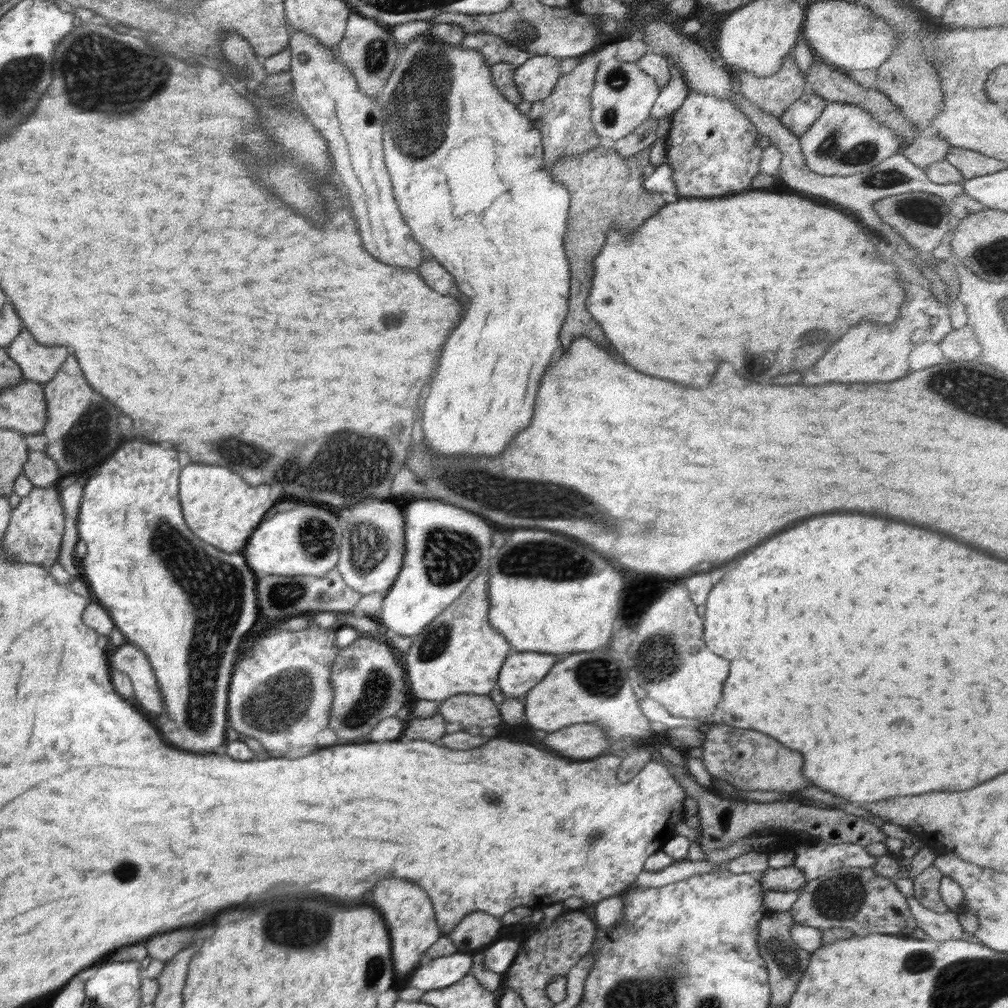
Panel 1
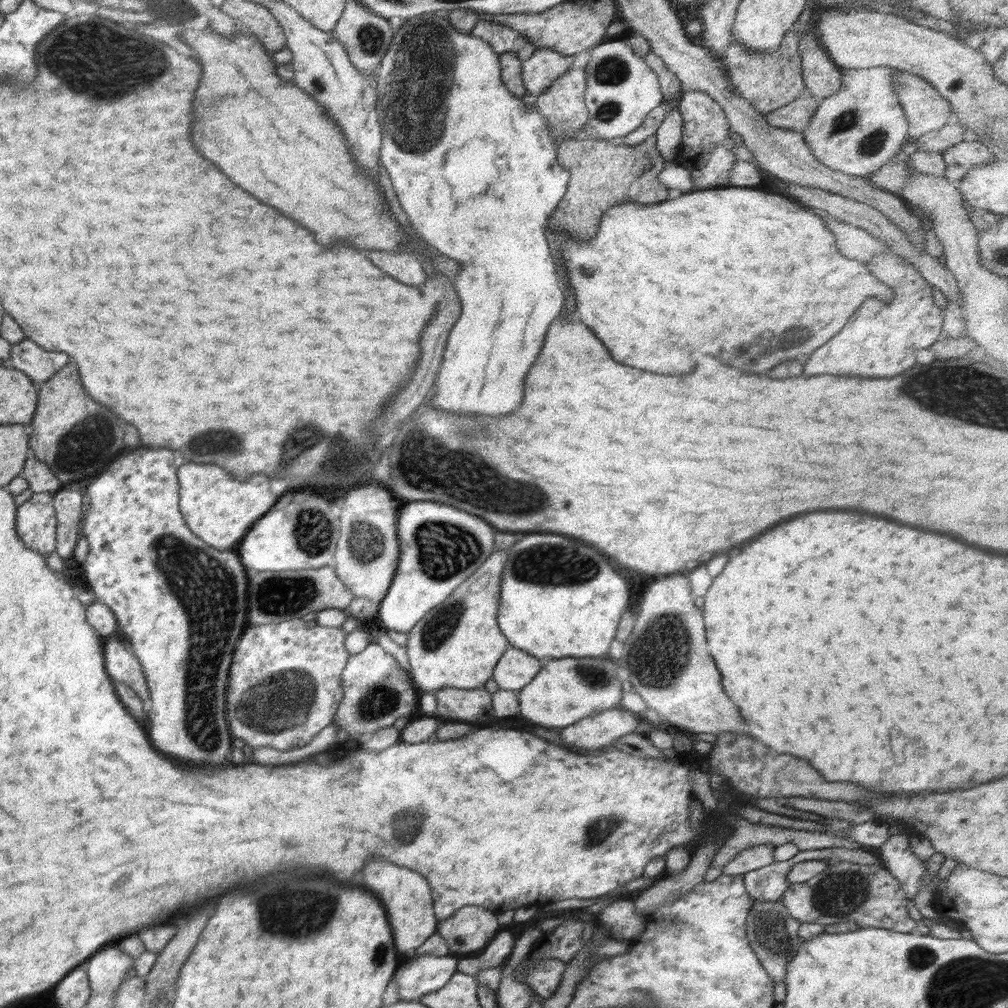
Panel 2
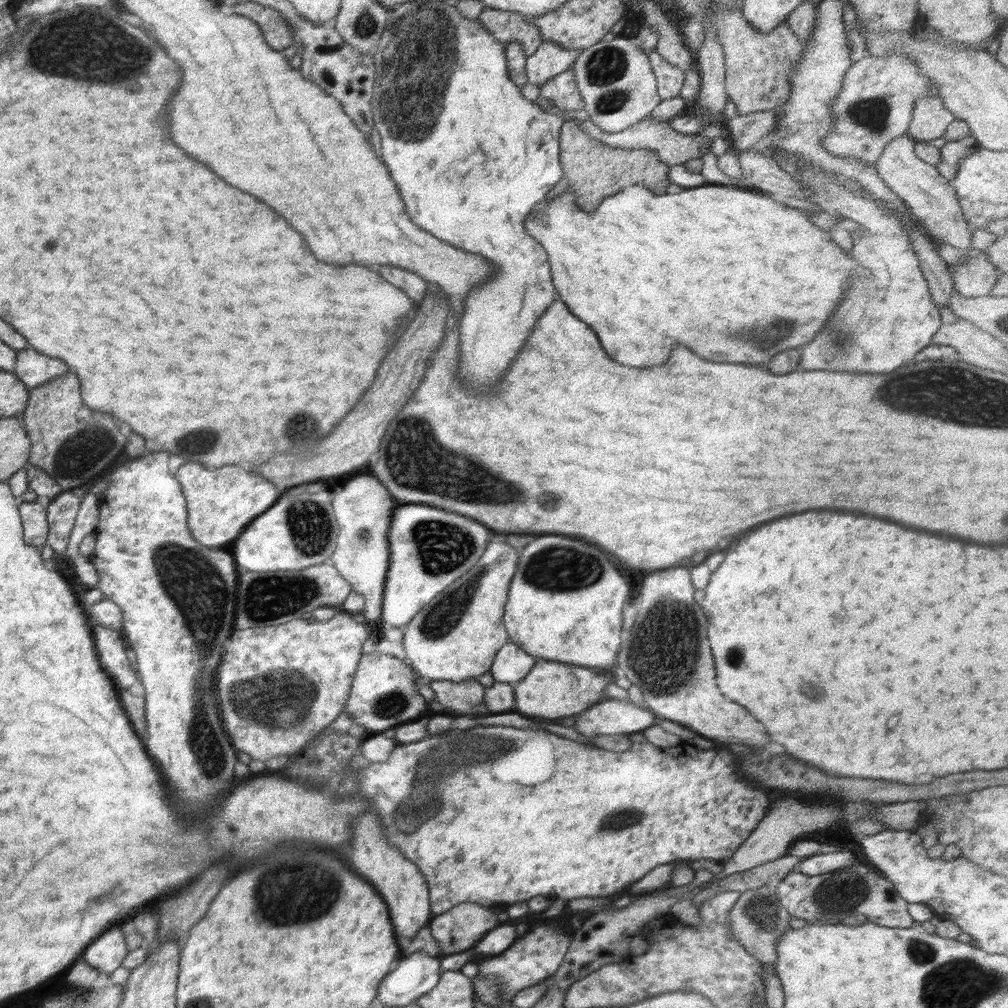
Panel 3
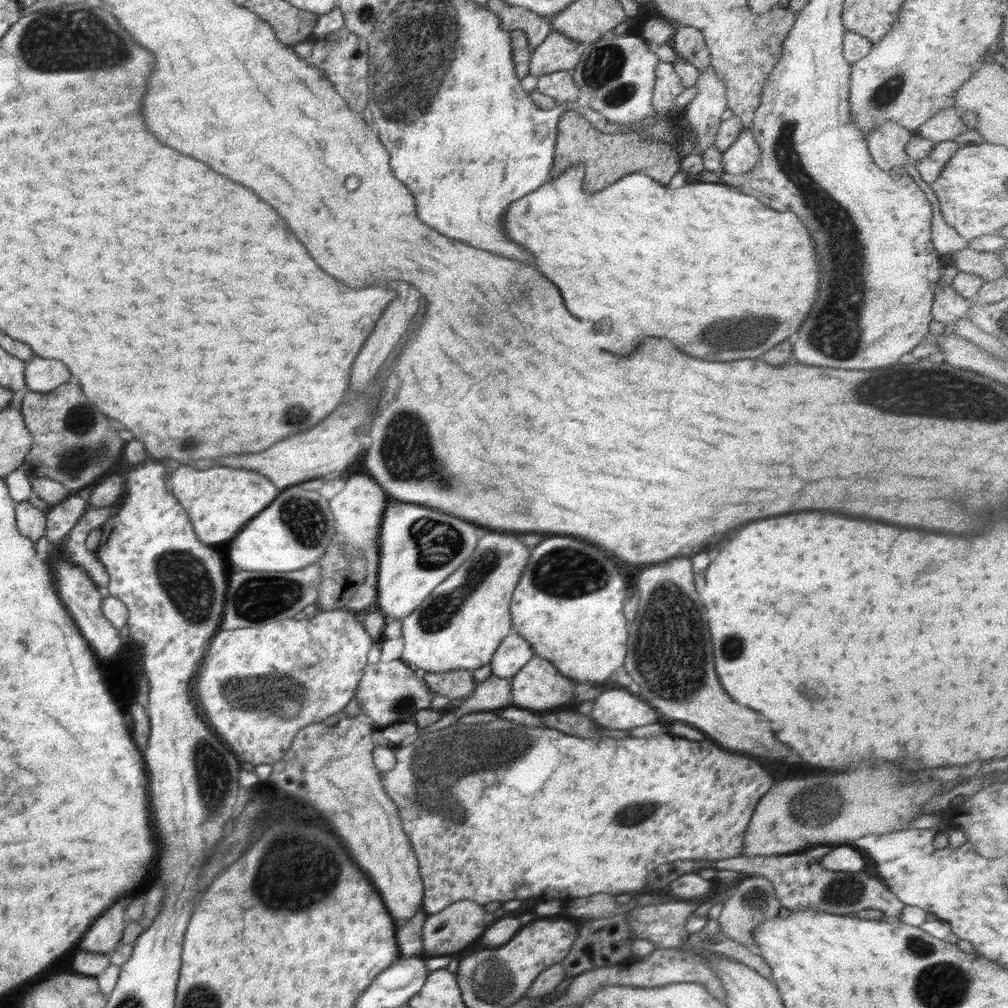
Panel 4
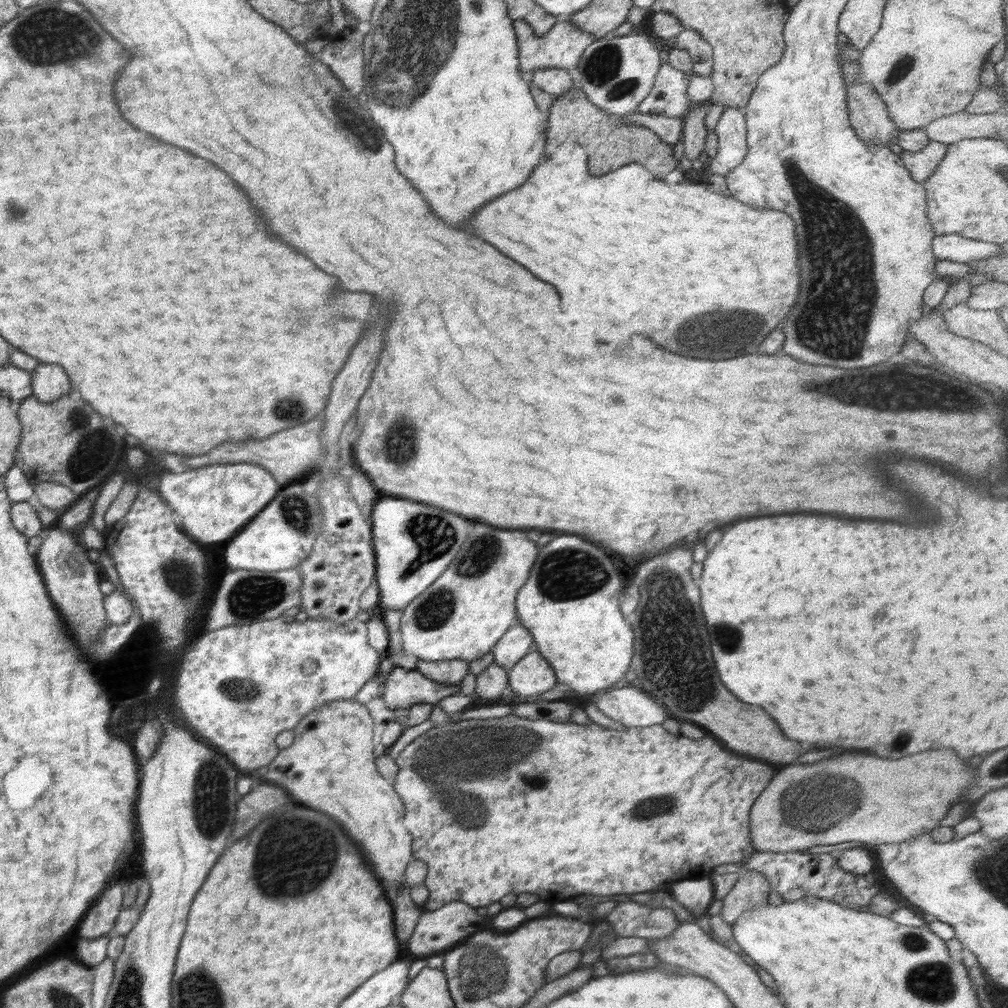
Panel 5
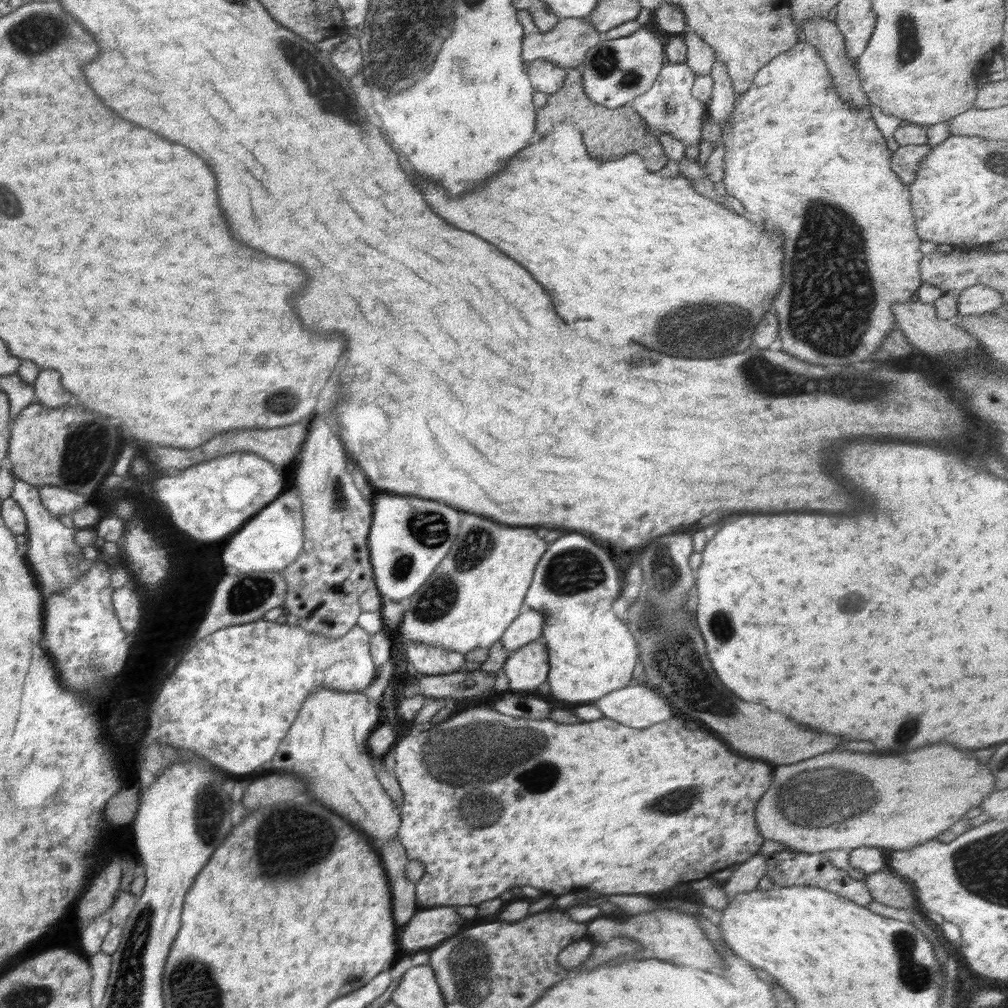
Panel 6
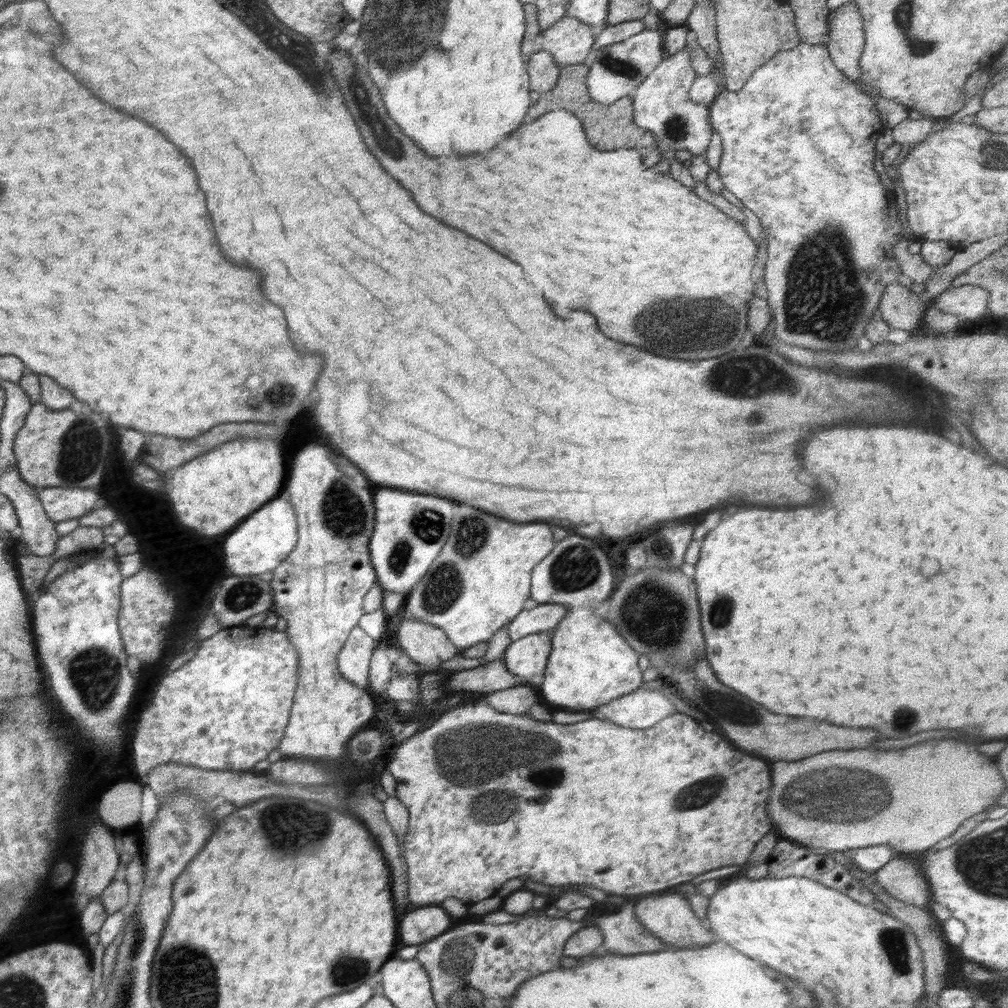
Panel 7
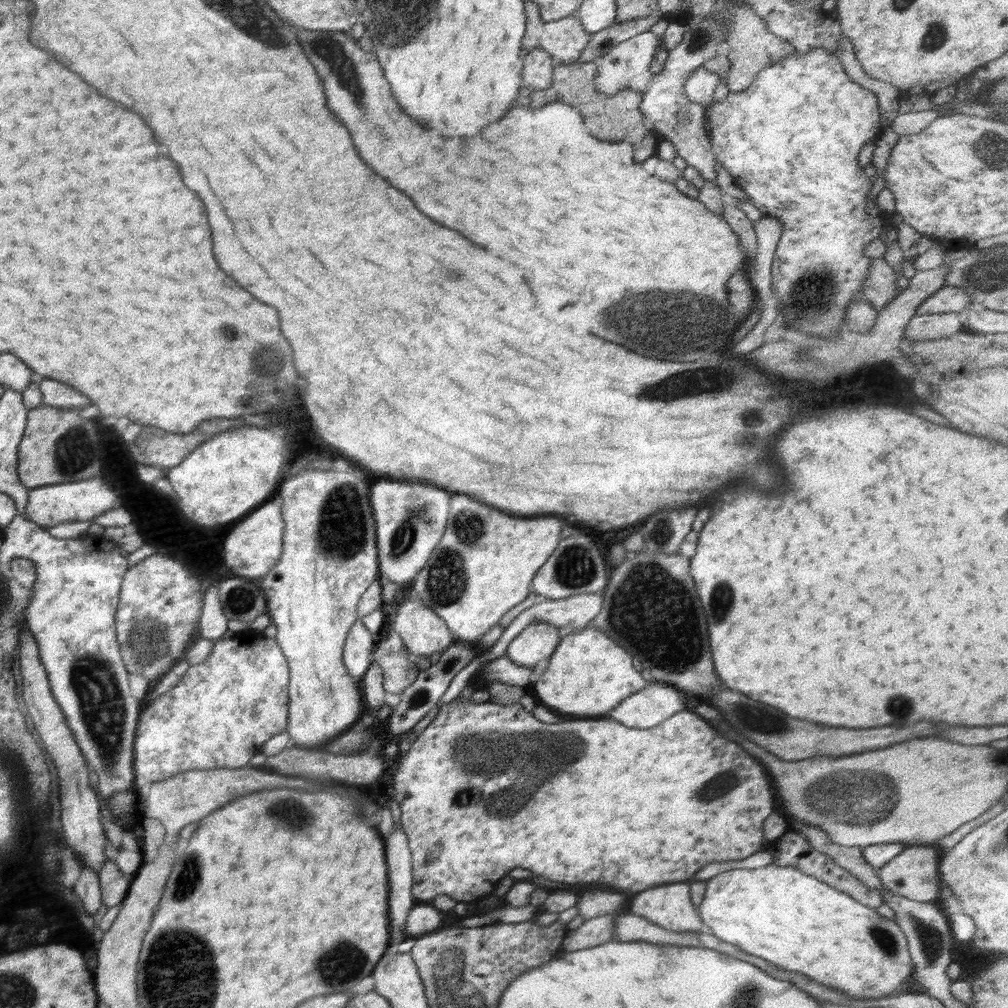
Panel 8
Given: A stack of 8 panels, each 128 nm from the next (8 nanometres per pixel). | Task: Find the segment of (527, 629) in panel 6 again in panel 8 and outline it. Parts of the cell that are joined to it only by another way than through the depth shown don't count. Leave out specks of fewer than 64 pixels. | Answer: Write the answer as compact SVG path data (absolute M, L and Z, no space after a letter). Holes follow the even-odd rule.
M596 592L596 594L578 594L576 596L570 596L568 598L562 598L558 600L548 600L547 602L542 602L540 604L534 604L530 606L530 608L524 609L515 620L502 632L502 635L498 639L498 641L489 647L489 651L485 654L479 655L476 659L472 660L470 664L466 665L454 678L452 678L452 682L450 682L450 686L446 689L446 692L442 695L442 698L438 700L436 706L432 707L432 710L416 724L408 733L420 735L427 726L434 720L436 717L439 708L442 705L449 704L453 700L457 700L459 694L463 691L463 689L470 685L469 682L473 677L473 674L476 670L480 669L481 666L496 660L497 658L504 657L506 650L508 648L508 644L520 634L520 632L524 631L524 628L530 627L530 624L535 623L543 623L548 624L549 626L555 627L563 639L565 636L568 636L572 633L581 632L585 627L590 624L593 618L600 612L601 606L603 604L603 593Z

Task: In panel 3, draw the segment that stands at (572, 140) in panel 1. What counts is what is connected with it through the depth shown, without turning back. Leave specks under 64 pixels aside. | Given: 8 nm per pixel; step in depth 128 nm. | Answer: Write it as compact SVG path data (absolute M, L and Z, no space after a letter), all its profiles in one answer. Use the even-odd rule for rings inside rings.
M572 70L562 72L539 87L539 96L560 110L582 110L584 101L576 86L575 73Z

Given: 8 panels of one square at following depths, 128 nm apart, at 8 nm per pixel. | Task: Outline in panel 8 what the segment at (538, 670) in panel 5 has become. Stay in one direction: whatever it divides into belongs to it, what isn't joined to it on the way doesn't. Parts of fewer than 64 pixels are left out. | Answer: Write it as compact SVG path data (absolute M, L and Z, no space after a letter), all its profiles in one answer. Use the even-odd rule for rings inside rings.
M543 623L530 624L508 644L505 656L518 666L536 668L542 660L550 658L560 639L555 627Z

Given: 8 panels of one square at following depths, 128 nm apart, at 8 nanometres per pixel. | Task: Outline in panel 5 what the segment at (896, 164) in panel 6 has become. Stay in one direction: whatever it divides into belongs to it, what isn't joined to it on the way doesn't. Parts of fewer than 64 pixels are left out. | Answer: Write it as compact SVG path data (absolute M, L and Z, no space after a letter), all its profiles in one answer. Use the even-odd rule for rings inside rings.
M930 141L923 150L917 152L904 151L900 158L902 165L908 169L910 177L916 182L923 183L928 176L934 174L934 170L944 159L947 149L947 144Z

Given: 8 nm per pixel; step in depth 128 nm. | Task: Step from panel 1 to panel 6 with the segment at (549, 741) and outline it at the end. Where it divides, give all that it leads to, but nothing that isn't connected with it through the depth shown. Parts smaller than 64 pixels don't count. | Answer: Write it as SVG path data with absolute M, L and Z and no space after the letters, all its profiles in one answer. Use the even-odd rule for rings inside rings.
M633 683L616 689L600 697L594 705L605 717L637 729L670 720L674 712L670 702L646 684Z

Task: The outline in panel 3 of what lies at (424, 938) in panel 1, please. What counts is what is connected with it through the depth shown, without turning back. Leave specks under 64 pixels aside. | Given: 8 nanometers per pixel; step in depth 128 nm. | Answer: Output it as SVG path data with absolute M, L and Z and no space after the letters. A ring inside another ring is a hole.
M372 814L358 816L354 822L354 840L352 840L352 864L362 876L368 876L366 881L381 895L388 907L391 923L394 924L395 936L402 944L412 940L418 930L427 926L434 916L430 908L428 883L418 868L400 856L400 850L388 846L384 834L380 830L378 820Z

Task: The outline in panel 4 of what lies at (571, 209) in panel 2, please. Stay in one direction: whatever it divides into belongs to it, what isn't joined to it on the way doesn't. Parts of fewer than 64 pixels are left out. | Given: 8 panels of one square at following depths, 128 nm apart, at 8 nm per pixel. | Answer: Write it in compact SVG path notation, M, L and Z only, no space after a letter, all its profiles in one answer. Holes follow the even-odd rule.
M576 112L560 113L557 127L554 166L550 174L552 178L558 178L572 164L580 164L584 168L584 192L588 192L588 196L608 188L608 184L620 180L624 174L644 172L652 180L667 186L680 171L681 156L676 148L644 140L636 132L603 133L594 129L584 116Z

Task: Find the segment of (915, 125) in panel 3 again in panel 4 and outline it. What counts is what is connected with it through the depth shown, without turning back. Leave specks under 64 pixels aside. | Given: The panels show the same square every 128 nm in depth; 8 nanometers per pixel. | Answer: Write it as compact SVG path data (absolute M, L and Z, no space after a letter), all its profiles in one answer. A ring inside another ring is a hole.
M954 106L940 109L932 117L924 121L917 128L915 134L938 144L940 142L956 140L960 134L972 130L974 126L967 126L962 122L962 111Z

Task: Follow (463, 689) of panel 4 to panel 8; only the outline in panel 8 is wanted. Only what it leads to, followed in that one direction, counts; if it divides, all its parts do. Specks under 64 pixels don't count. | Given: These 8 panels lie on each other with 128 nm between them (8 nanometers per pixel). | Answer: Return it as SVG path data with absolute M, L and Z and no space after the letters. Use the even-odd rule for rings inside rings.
M411 594L407 596L400 606L397 606L395 620L390 627L400 635L403 644L413 657L420 655L428 658L432 654L441 654L458 640L436 612L426 608L420 602L420 598L414 597Z

